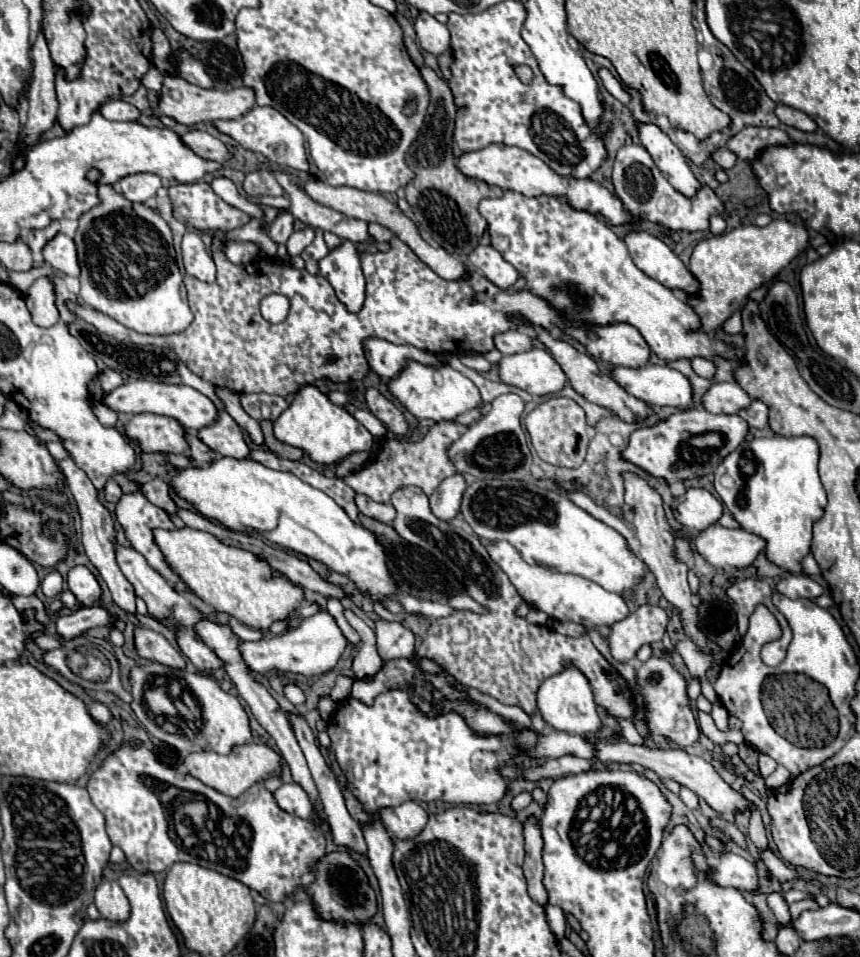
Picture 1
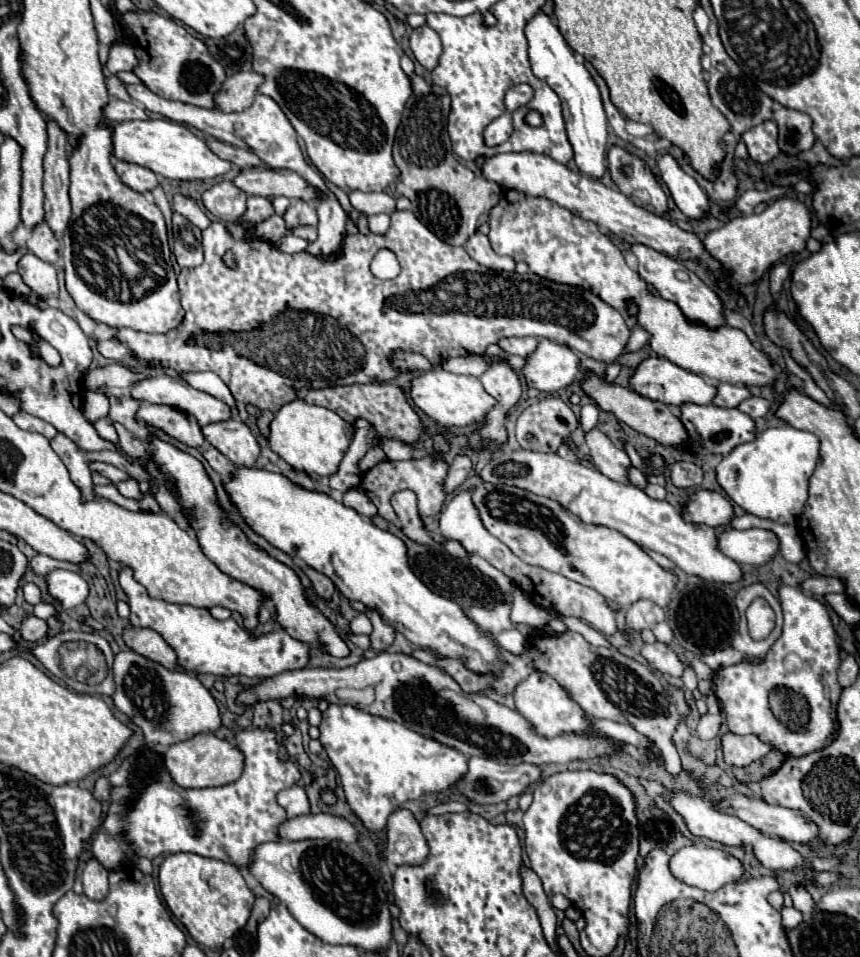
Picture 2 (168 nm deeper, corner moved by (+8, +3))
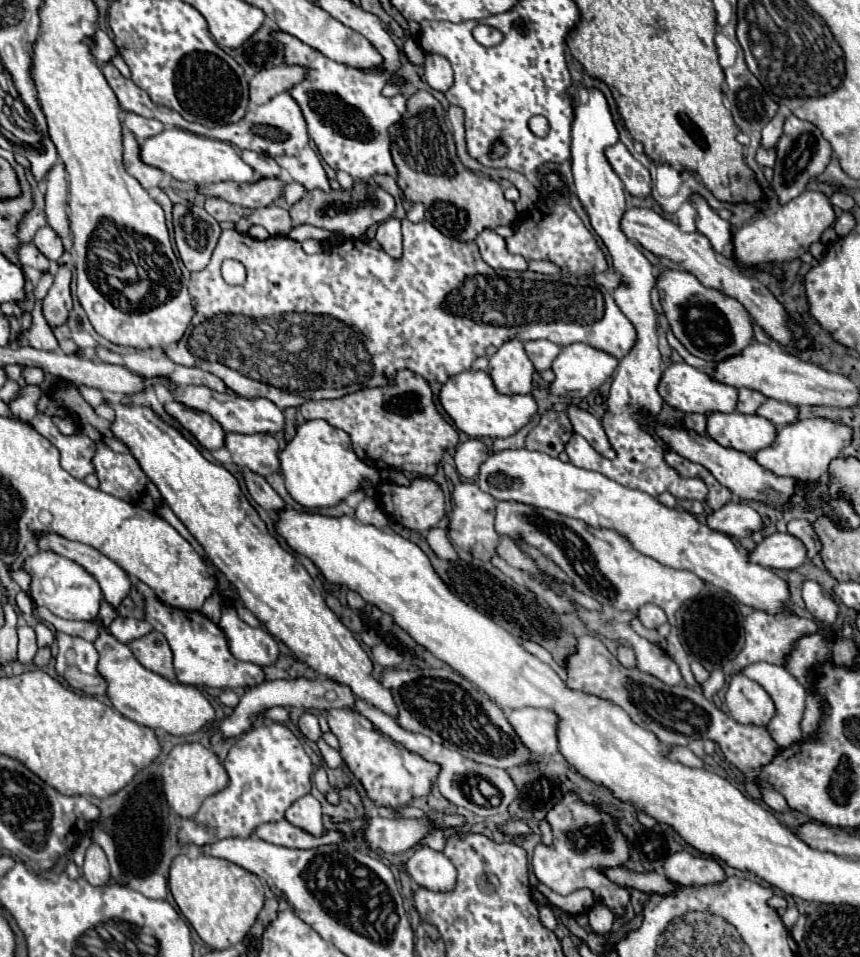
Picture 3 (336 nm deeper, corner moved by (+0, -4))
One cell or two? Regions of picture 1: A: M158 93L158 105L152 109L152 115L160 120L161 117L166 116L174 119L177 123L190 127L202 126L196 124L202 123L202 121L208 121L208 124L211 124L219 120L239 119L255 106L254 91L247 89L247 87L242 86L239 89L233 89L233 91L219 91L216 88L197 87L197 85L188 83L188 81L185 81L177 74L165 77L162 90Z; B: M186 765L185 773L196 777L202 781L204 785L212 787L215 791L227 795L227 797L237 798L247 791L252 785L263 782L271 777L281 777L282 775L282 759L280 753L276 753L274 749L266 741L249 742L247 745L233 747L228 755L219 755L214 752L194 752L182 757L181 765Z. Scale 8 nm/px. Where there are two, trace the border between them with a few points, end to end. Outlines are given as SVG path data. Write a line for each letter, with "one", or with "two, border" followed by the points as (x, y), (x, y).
A: one
B: one

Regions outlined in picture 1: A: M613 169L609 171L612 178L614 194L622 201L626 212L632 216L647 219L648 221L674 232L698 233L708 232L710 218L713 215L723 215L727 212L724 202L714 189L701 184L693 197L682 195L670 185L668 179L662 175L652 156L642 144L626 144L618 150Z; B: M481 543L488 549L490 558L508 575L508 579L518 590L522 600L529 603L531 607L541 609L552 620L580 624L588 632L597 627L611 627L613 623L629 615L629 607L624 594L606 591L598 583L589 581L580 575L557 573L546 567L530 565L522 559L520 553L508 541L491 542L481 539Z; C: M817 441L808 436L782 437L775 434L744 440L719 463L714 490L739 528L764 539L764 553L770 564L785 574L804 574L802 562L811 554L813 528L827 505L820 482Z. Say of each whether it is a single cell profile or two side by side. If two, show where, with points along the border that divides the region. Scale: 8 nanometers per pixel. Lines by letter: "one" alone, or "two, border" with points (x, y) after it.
A: one
B: one
C: one

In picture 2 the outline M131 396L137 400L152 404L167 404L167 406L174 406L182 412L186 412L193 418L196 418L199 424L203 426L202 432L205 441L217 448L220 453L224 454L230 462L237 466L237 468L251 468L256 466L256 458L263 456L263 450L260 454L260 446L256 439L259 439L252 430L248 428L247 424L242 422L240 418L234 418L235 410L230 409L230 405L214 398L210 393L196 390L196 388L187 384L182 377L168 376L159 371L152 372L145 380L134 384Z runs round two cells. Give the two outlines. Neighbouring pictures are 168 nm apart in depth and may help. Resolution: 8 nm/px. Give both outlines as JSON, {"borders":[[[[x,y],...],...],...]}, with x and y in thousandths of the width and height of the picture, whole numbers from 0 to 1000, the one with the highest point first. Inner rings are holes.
{"borders":[[[[185,388],[177,389],[169,397],[156,401],[152,414],[169,421],[202,424],[202,426],[207,426],[207,428],[212,428],[212,431],[228,437],[228,440],[235,445],[262,441],[262,439],[272,437],[271,432],[273,428],[267,427],[267,423],[253,418],[253,416],[249,416],[244,411],[228,408],[228,405],[217,401],[212,394],[195,393]]],[[[271,437],[236,445],[235,451],[238,461],[244,462],[276,489],[292,489],[300,485],[298,479],[305,479],[306,470],[302,474],[302,466],[298,462],[301,458],[288,446],[279,437]]]]}

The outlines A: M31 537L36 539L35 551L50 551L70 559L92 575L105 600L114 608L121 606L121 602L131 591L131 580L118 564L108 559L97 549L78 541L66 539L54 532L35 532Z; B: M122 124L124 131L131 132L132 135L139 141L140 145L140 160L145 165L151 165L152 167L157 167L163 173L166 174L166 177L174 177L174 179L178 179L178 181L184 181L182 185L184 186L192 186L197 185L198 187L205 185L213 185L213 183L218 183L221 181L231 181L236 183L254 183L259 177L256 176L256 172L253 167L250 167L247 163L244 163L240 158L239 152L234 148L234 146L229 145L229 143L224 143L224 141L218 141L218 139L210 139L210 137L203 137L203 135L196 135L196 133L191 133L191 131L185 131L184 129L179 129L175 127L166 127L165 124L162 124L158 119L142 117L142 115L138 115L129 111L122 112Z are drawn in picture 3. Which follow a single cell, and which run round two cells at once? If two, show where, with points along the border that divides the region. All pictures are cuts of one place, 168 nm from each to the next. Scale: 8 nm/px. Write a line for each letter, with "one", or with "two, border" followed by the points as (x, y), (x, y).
A: one
B: two, border (166, 127), (152, 135), (139, 142)

